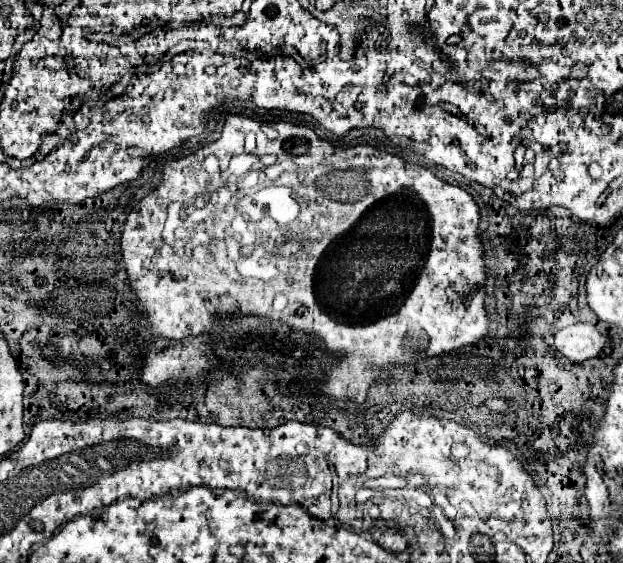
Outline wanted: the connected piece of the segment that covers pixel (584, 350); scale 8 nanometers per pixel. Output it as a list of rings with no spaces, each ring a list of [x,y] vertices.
[[[580,322],[580,324],[572,324],[562,328],[556,336],[556,348],[570,358],[572,362],[584,362],[588,358],[596,358],[600,354],[600,350],[606,344],[606,334],[598,332],[598,328],[594,324],[588,322]]]

